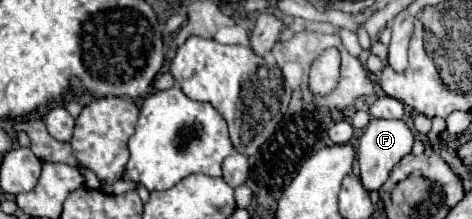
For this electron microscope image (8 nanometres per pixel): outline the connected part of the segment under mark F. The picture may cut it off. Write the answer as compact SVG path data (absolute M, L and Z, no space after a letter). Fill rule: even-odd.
M373 118L365 128L363 128L363 136L359 138L359 166L361 166L361 180L365 184L365 188L369 192L379 190L381 184L387 180L391 168L411 152L413 148L413 140L415 134L411 132L411 128L403 122L403 120L385 120L385 118Z

